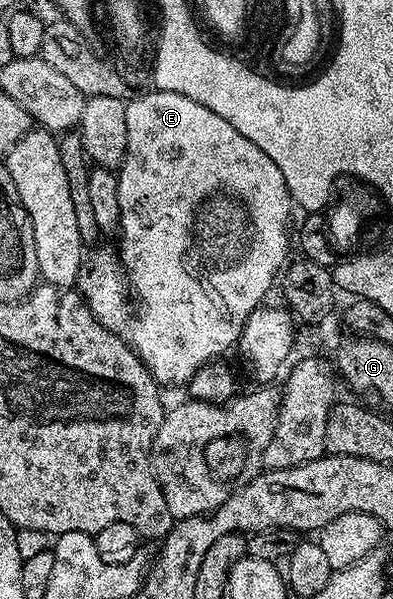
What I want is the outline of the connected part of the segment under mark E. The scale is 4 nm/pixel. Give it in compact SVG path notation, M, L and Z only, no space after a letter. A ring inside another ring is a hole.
M149 89L149 94L140 94L133 97L126 105L126 152L124 163L119 166L116 179L118 180L118 208L120 209L120 262L128 273L128 282L136 289L140 302L144 305L144 315L140 322L128 318L128 294L124 291L124 278L120 270L112 262L96 262L92 267L85 269L78 279L78 289L84 295L84 303L94 312L96 319L107 330L114 332L124 339L135 350L144 367L152 373L153 378L161 387L183 387L208 362L224 356L228 349L235 347L240 341L244 324L247 318L265 300L272 281L277 281L282 267L285 265L288 254L288 213L294 210L294 203L286 188L286 180L282 180L282 172L278 172L278 164L258 148L258 144L250 144L238 128L226 124L218 112L210 112L198 100L190 100L190 96L178 92Z

